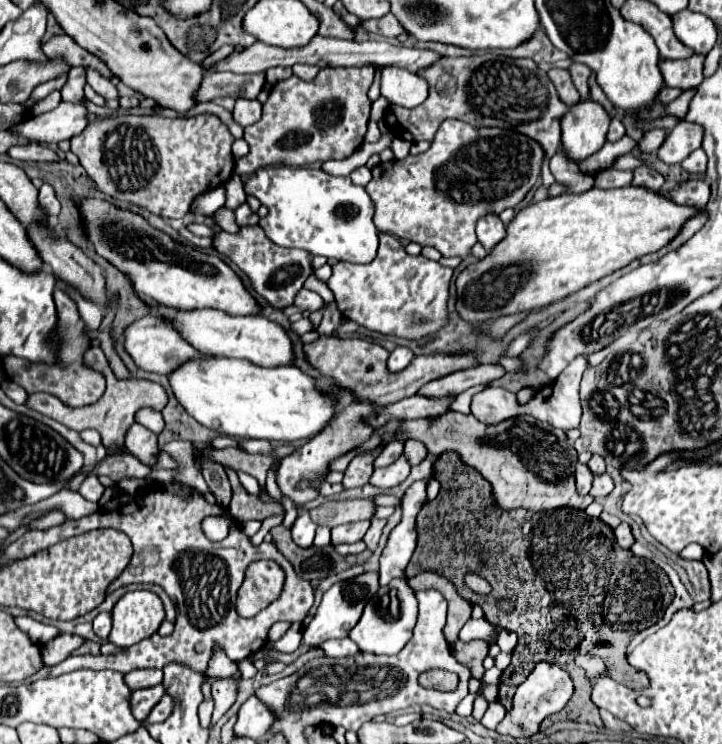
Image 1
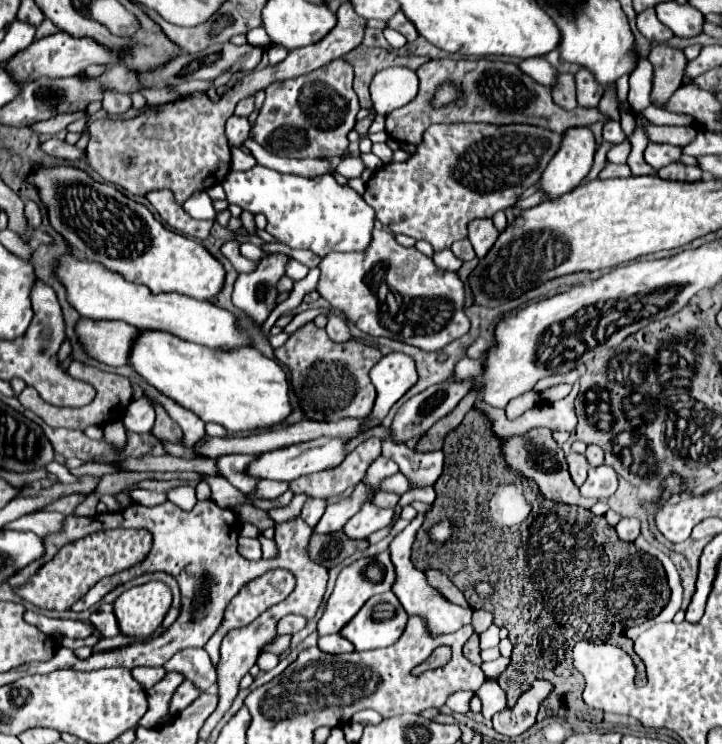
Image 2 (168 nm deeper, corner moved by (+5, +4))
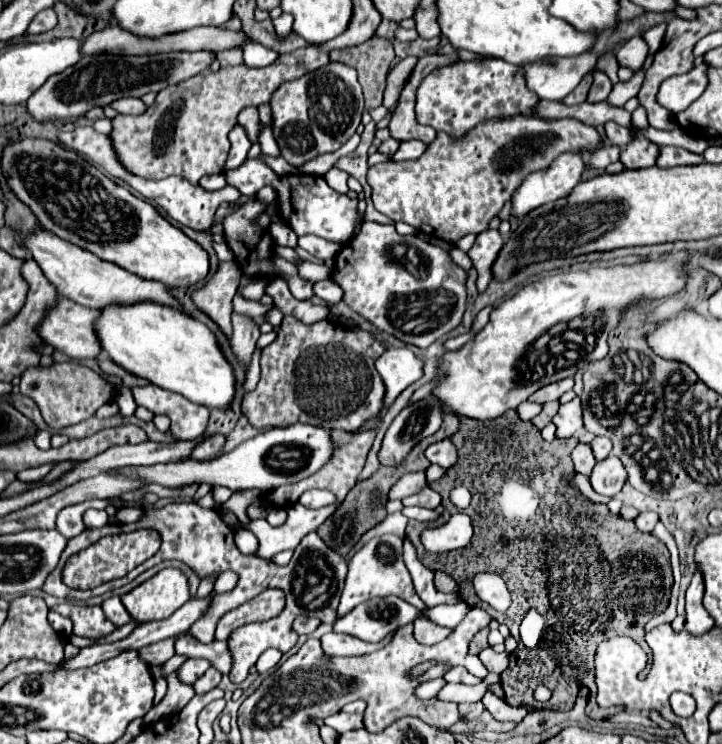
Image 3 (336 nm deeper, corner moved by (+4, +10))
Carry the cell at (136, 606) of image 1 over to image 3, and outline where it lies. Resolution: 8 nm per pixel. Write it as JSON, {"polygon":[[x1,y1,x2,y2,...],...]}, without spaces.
{"polygon":[[164,568,122,596,122,604,138,622,164,620,190,600,188,580,176,568]]}

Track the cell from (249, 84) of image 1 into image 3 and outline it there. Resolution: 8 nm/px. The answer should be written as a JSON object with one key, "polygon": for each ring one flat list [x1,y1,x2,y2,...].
{"polygon":[[244,108,244,110,238,114,238,122,246,128,248,136,252,138,252,142,256,142,256,134,258,134,258,126,260,126,258,110,256,110,256,108]]}

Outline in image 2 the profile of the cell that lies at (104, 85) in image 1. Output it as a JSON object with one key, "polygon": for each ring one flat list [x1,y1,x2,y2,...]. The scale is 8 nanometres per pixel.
{"polygon":[[105,92,103,96,103,110,109,114,123,114,131,108,131,98,119,92]]}

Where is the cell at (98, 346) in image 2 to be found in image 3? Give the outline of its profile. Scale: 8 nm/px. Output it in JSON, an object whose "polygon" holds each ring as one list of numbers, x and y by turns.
{"polygon":[[58,298,58,304,50,308,50,312,44,318,44,322,40,324,38,332,46,344,54,346,56,350,62,350,70,358,76,358,76,360,98,358,102,352,102,344,100,344,100,338,96,334,96,328,94,328,94,322,98,318,100,318,100,310,90,310,90,308,84,308,80,304,70,302,66,298]]}

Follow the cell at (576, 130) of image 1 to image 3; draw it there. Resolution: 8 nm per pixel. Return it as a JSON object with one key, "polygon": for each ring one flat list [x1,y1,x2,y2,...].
{"polygon":[[578,152,560,154,548,168,530,174,514,192,512,214,522,218,526,212,566,198,572,188,580,182,584,172,584,158]]}

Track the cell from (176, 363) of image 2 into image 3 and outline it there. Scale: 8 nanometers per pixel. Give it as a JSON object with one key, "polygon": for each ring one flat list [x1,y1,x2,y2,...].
{"polygon":[[132,304,104,308,96,322,102,350,124,370,152,384,178,392,194,404,228,410,236,394,234,368,224,356,216,334,202,322,160,304]]}

